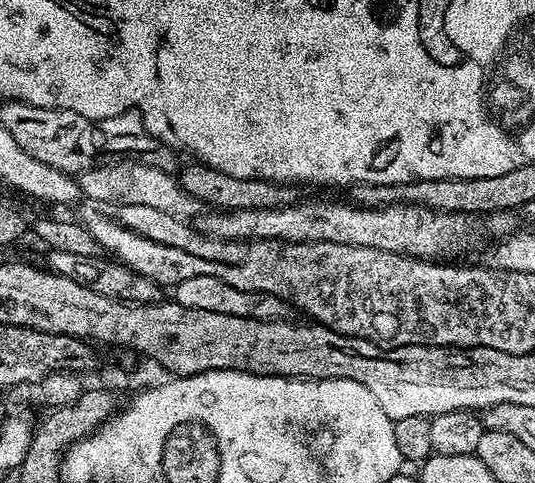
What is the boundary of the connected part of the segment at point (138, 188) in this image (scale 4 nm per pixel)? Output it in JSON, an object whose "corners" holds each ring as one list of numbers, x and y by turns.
{"corners":[[115,160,100,164,90,172,81,173,77,182,79,193,87,200,120,206,156,206,156,210,164,210,164,214,172,214,177,220,187,222,193,221,193,216,201,217,204,212,203,204,185,192,171,173,141,164,139,160]]}

